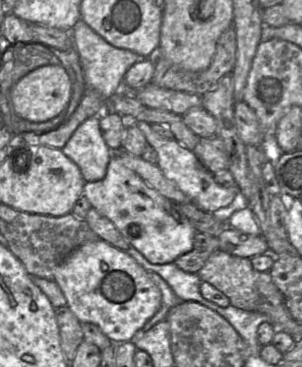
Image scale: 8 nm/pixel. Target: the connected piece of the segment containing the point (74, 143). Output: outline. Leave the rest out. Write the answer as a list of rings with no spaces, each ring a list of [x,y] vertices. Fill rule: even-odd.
[[[99,115],[82,122],[61,150],[79,167],[86,182],[105,177],[114,153],[101,135]]]

